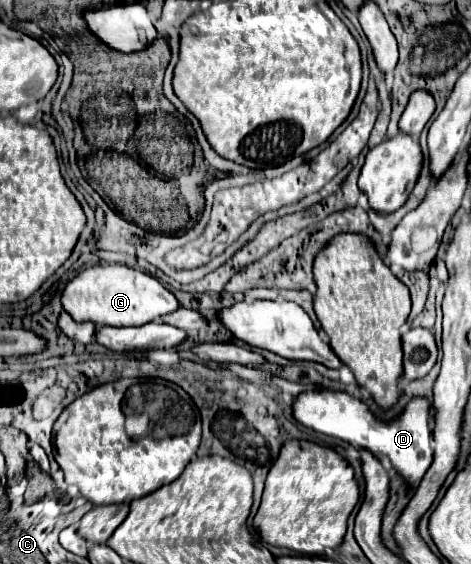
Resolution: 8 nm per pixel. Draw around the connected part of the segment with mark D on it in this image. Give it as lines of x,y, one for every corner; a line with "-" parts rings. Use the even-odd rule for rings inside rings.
330,389
302,393
298,401
292,403
292,409
296,421
300,421
304,427
342,439
354,447
366,449
376,457
386,457
390,461
390,467
402,477
408,489
416,489
424,479
426,471
430,469
430,465
434,463
428,397
422,395
412,397
412,401
402,409
402,413
390,421
376,419
364,401
348,393
330,391

